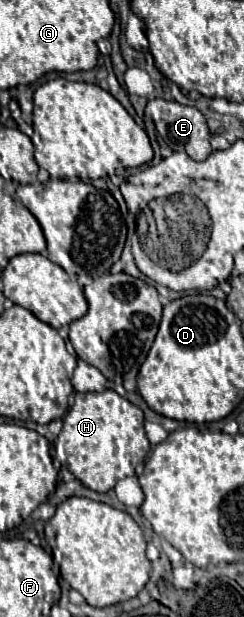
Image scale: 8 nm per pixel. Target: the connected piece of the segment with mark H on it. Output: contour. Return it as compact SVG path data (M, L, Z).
M114 390L76 392L74 406L64 416L64 426L54 448L60 464L84 486L96 492L108 492L118 480L134 476L150 450L150 442L144 434L144 414Z

